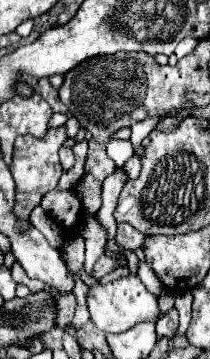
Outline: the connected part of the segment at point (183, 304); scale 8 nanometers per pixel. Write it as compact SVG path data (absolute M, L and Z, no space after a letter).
M180 293L176 295L176 311L180 315L180 327L178 327L178 335L184 335L190 323L190 303L192 303L192 293Z

